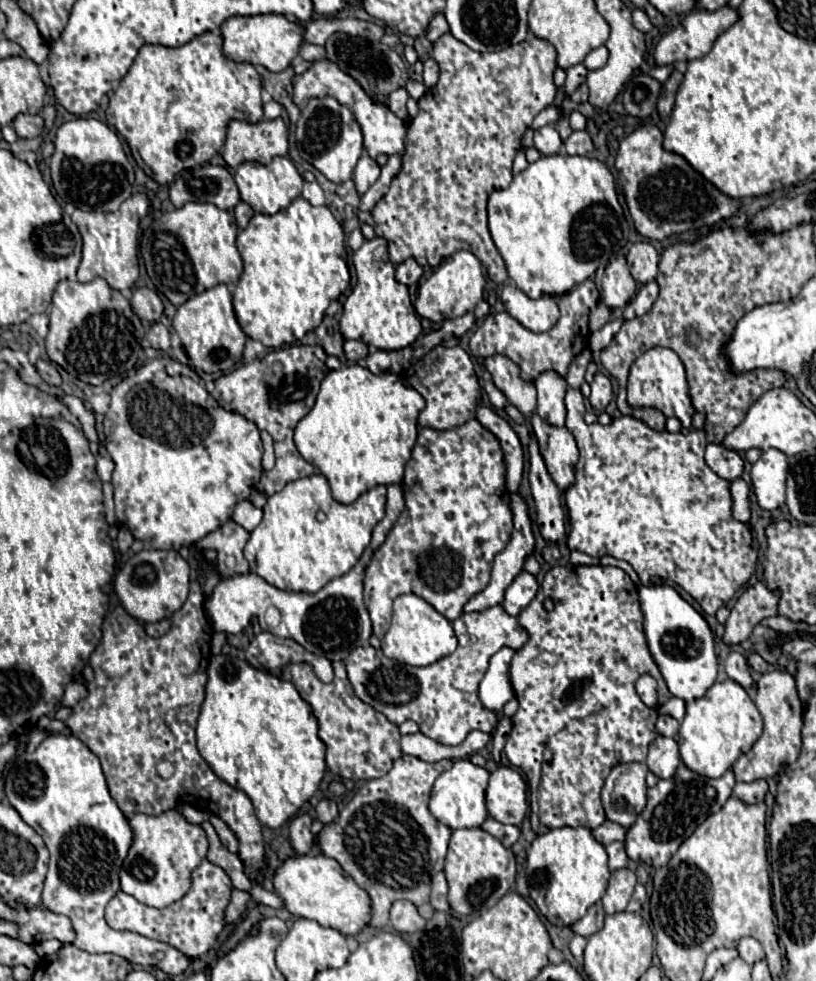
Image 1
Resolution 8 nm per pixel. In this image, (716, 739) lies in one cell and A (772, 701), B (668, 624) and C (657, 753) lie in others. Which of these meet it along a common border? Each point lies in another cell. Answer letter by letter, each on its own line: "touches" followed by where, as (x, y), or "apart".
A: touches (758, 737)
B: touches (703, 694)
C: touches (678, 749)

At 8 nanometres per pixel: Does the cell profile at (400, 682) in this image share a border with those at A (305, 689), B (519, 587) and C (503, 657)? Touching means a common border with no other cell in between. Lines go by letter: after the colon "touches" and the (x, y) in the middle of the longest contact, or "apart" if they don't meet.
A: touches (364, 701)
B: touches (507, 612)
C: touches (484, 675)

